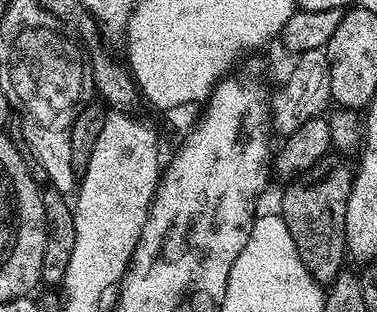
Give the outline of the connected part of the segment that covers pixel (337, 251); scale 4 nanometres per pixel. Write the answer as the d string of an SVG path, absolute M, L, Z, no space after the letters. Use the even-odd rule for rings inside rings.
M327 155L315 163L311 169L293 178L282 193L280 216L296 243L296 251L308 267L308 275L323 287L329 287L336 275L341 273L346 252L346 204L352 184L352 169L345 165L338 155Z

